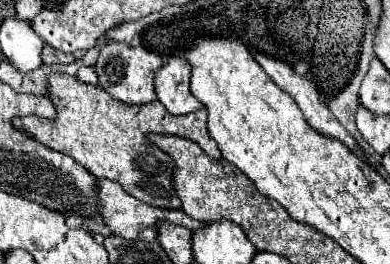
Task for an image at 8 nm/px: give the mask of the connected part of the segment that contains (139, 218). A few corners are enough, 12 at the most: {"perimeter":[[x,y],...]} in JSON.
{"perimeter":[[98,180],[102,218],[114,234],[158,238],[154,208]]}

